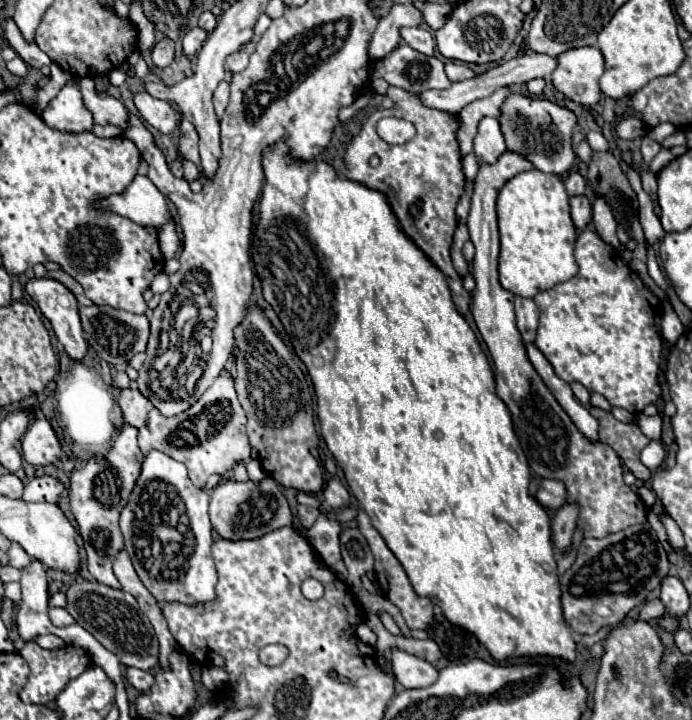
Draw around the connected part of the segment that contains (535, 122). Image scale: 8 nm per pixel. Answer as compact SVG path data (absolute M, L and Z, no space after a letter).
M510 94L500 106L500 130L506 140L510 152L524 156L528 162L534 164L540 172L550 174L566 174L576 164L576 152L572 142L572 132L576 128L576 114L564 106L558 106L550 100L542 98L528 98L524 94Z

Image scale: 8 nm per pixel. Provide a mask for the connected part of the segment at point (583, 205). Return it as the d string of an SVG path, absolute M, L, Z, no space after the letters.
M572 196L570 198L570 214L572 222L578 230L584 230L592 222L592 206L586 196Z

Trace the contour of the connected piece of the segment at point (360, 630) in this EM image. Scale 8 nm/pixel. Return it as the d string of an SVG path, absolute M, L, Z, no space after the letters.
M365 623L358 625L358 628L356 628L356 635L370 646L374 646L376 644L377 637L375 633Z

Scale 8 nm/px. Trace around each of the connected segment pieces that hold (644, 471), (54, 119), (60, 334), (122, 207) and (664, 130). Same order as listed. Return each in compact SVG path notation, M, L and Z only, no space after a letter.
M594 410L594 416L600 422L598 440L612 446L636 478L650 480L652 472L640 462L640 452L650 440L642 434L638 424L636 422L634 424L618 422L616 418L612 418L610 412L604 412L604 410Z
M76 84L64 86L58 96L48 104L46 112L42 114L44 122L60 132L90 132L94 126L92 114L86 110L82 102L82 94Z
M30 278L26 292L32 296L32 300L36 300L42 314L50 320L52 330L58 342L64 344L66 354L72 360L82 360L86 356L88 344L84 340L74 294L52 278Z
M136 176L124 194L108 196L96 202L96 208L112 210L142 226L160 230L170 220L170 206L164 194L150 182L148 176Z
M660 124L660 126L656 126L652 132L648 132L648 136L650 136L652 140L656 140L656 142L662 142L664 138L672 136L674 132L676 132L676 126L674 126L674 124Z

